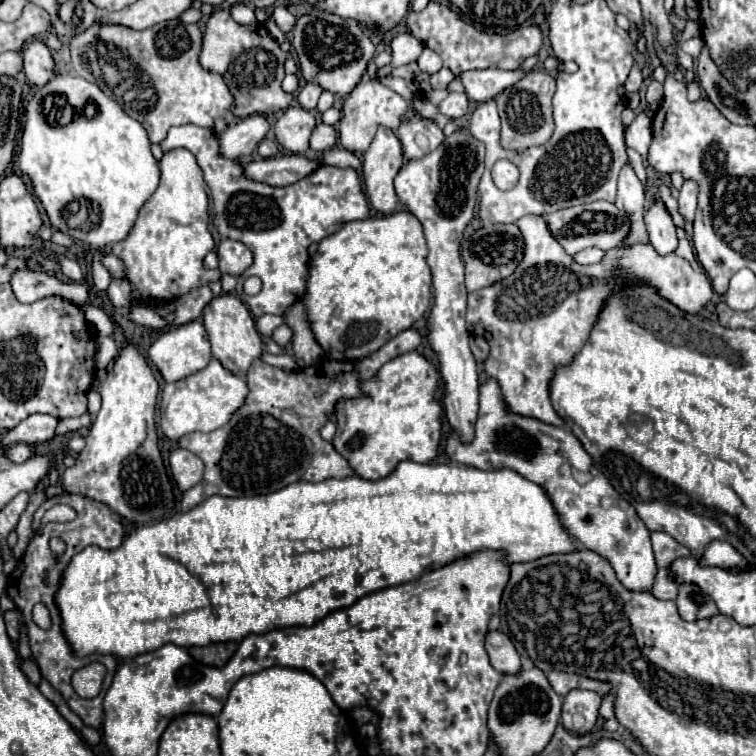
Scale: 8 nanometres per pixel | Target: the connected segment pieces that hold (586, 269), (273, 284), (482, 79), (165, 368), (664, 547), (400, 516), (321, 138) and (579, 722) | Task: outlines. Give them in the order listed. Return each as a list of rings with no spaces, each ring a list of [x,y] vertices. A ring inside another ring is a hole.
[[[522,216],[518,228],[526,242],[522,264],[510,278],[470,292],[466,312],[468,332],[472,336],[484,336],[490,344],[488,364],[482,364],[480,384],[490,378],[496,380],[508,412],[552,426],[564,426],[564,420],[550,402],[550,382],[556,370],[570,364],[582,350],[590,330],[598,322],[602,306],[616,292],[648,284],[662,298],[690,314],[698,314],[714,294],[704,272],[694,272],[678,254],[660,256],[650,242],[612,248],[604,254],[602,262],[582,266],[558,244],[544,216]]]
[[[194,124],[172,126],[168,136],[160,142],[160,148],[164,152],[186,148],[196,156],[210,188],[214,226],[218,234],[222,238],[244,242],[252,250],[254,264],[238,276],[236,296],[242,298],[254,318],[260,318],[262,314],[284,314],[294,302],[302,300],[308,288],[308,246],[338,232],[346,222],[368,218],[370,214],[362,180],[352,168],[324,164],[296,184],[274,188],[250,180],[238,160],[222,156],[218,136],[210,128]],[[250,276],[262,280],[262,290],[256,296],[248,296],[242,288],[244,280]]]
[[[486,68],[486,70],[466,70],[458,78],[462,80],[466,94],[474,102],[486,102],[498,96],[506,86],[512,86],[520,78],[524,78],[526,70],[498,70],[498,68]]]
[[[194,320],[188,322],[184,326],[178,328],[170,328],[168,332],[164,332],[152,346],[150,346],[150,360],[156,364],[156,368],[160,370],[162,378],[166,382],[176,382],[182,380],[202,368],[208,366],[208,362],[212,360],[212,346],[206,334],[206,328],[202,322]]]
[[[652,532],[652,548],[654,548],[654,554],[656,554],[658,568],[666,568],[674,558],[690,554],[690,550],[686,546],[678,544],[666,532]]]
[[[404,460],[396,466],[396,470],[376,482],[364,480],[360,476],[350,476],[344,480],[322,480],[322,482],[294,482],[282,490],[270,492],[270,494],[260,494],[260,496],[242,496],[242,498],[226,498],[226,496],[210,496],[198,506],[194,506],[188,512],[178,512],[172,514],[170,518],[164,518],[156,524],[140,526],[136,528],[118,550],[102,550],[98,546],[88,546],[80,554],[76,554],[66,572],[62,586],[56,594],[56,602],[60,608],[62,616],[62,628],[64,634],[74,648],[78,656],[86,654],[116,654],[120,658],[132,658],[138,654],[154,652],[162,648],[164,644],[176,644],[182,648],[190,646],[206,646],[212,642],[230,642],[236,640],[240,642],[248,634],[266,634],[272,630],[280,628],[294,628],[294,626],[314,626],[326,614],[352,606],[352,602],[358,602],[370,592],[384,590],[388,586],[398,586],[404,582],[412,582],[414,578],[420,578],[426,570],[446,566],[448,562],[466,556],[474,550],[506,550],[508,554],[508,564],[514,562],[530,562],[534,558],[542,558],[546,554],[566,554],[574,552],[576,544],[574,540],[562,530],[558,516],[552,508],[552,502],[548,500],[546,492],[522,478],[518,472],[502,468],[502,470],[478,470],[466,464],[418,464],[412,460]]]
[[[318,124],[310,136],[310,146],[314,152],[324,152],[324,150],[330,150],[334,148],[338,142],[338,132],[334,126],[328,126],[328,124]]]
[[[570,690],[562,706],[562,724],[572,734],[588,734],[596,720],[602,698],[590,690]]]

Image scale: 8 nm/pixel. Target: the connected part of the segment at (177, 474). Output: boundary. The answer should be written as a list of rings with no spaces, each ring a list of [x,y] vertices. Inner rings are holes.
[[[176,448],[170,454],[170,472],[172,472],[172,478],[176,480],[178,490],[184,492],[202,480],[204,464],[194,452]]]

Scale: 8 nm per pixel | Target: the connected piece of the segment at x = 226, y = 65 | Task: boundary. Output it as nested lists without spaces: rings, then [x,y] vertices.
[[[228,10],[212,12],[206,22],[200,64],[224,78],[234,96],[232,114],[236,118],[248,118],[252,114],[276,114],[278,110],[288,108],[294,98],[282,90],[282,80],[286,76],[284,62],[288,56],[280,50],[280,44],[270,36],[266,26],[262,26],[262,34],[258,30],[258,24],[242,26],[234,22]]]

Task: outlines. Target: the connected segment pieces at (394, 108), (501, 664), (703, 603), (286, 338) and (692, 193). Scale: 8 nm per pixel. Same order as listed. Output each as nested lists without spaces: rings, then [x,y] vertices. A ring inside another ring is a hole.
[[[364,78],[344,100],[342,104],[342,120],[338,124],[340,130],[340,144],[350,150],[350,152],[366,152],[366,148],[370,146],[376,128],[378,126],[386,126],[396,130],[400,120],[404,118],[406,110],[410,108],[410,100],[402,98],[400,94],[396,94],[394,90],[390,90],[388,86],[380,84],[380,80],[376,78]]]
[[[488,630],[486,652],[492,666],[502,674],[516,674],[520,670],[520,656],[510,638],[500,630]]]
[[[680,584],[676,606],[678,606],[678,612],[684,620],[712,618],[720,612],[716,602],[694,584]]]
[[[282,324],[280,328],[276,328],[276,330],[274,330],[272,340],[274,340],[278,346],[282,346],[282,348],[284,348],[284,346],[292,340],[292,330],[290,330],[290,328],[286,328],[286,326]]]
[[[684,180],[684,186],[678,196],[678,210],[684,216],[684,220],[694,220],[696,214],[696,202],[698,202],[698,182],[696,180]]]

